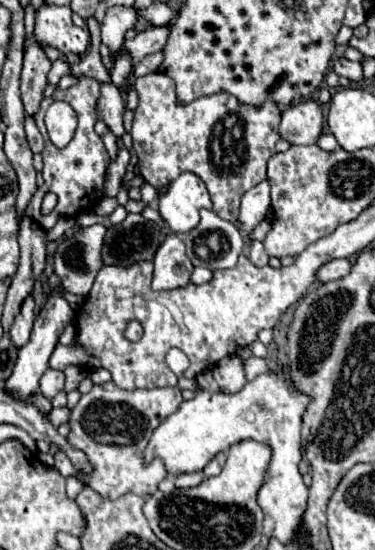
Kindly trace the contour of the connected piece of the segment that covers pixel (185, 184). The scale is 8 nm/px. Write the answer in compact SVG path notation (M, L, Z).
M184 172L184 174L180 174L172 184L170 184L170 188L168 188L168 194L164 194L164 196L160 196L160 216L164 218L164 222L170 226L170 230L172 232L190 232L196 224L198 224L198 220L200 220L200 216L198 216L198 212L202 210L202 208L208 208L208 210L212 210L212 198L208 196L208 188L204 188L204 182L194 174L194 172Z

